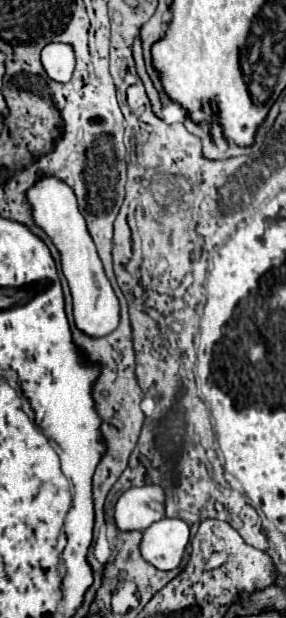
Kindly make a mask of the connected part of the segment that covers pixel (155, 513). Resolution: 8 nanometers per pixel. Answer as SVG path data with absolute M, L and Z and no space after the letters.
M157 484L129 488L115 504L119 530L145 530L165 516L165 492Z

